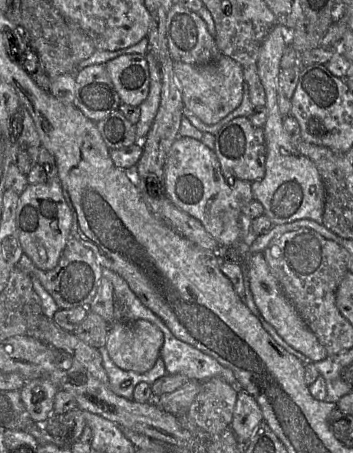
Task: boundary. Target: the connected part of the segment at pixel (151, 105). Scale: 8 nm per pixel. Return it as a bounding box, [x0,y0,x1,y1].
[136,51,161,141]

